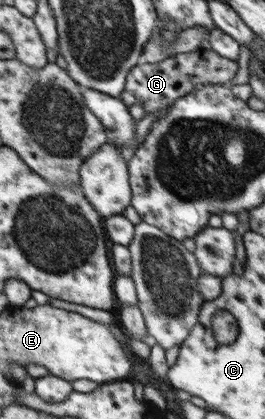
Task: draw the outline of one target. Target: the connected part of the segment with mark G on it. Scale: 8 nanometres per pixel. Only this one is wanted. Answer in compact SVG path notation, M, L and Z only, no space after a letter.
M201 47L193 52L183 52L167 58L158 64L143 64L136 66L126 78L125 90L122 91L120 99L130 107L132 104L140 104L144 106L146 113L157 112L166 106L172 106L179 98L190 94L196 86L207 85L211 83L213 86L226 84L229 85L231 80L236 76L239 69L237 61L228 60L219 56L219 53L213 50L204 50Z

